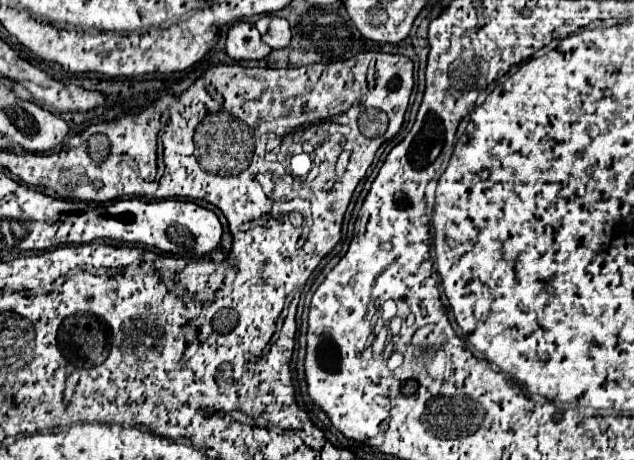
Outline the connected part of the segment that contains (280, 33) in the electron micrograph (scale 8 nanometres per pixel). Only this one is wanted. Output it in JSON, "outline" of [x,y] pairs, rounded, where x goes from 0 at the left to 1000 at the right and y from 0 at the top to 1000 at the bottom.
{"outline":[[[413,35],[404,48],[404,61],[407,61],[413,87],[426,104],[445,104],[445,100],[457,96],[457,57],[454,57],[454,43],[448,43],[448,39]]]}

